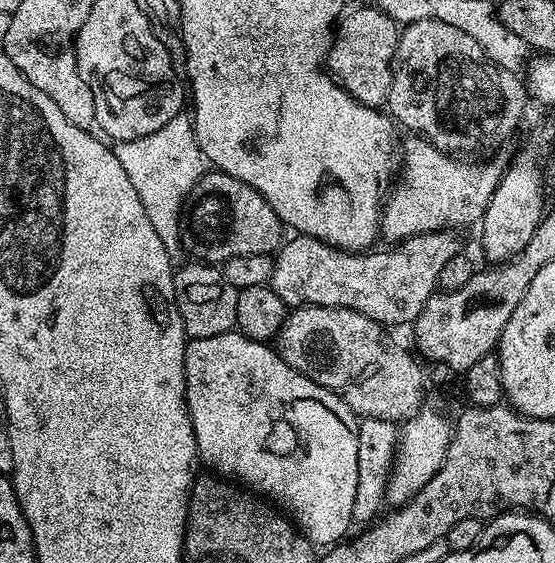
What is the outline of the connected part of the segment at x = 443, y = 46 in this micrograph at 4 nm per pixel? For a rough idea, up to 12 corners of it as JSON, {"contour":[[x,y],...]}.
{"contour":[[401,28],[386,107],[447,155],[512,138],[527,84],[468,33]]}

